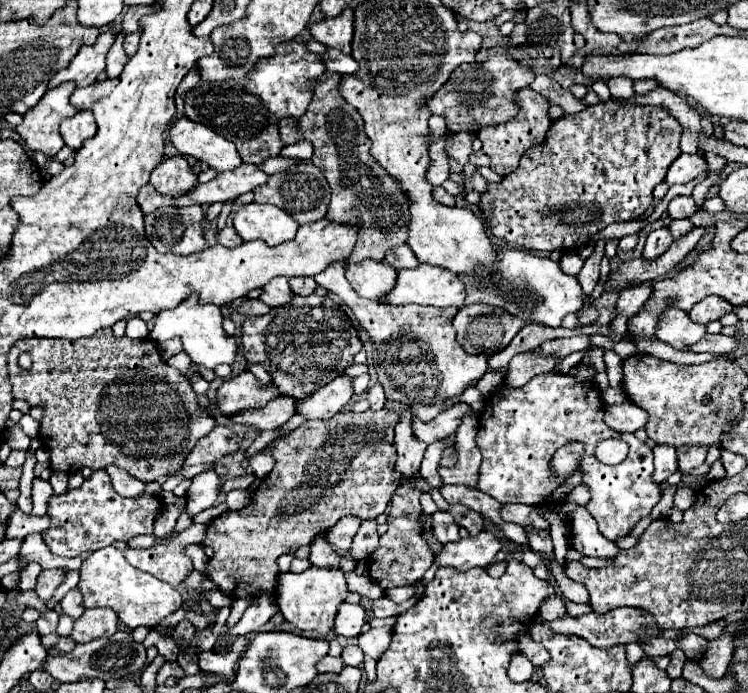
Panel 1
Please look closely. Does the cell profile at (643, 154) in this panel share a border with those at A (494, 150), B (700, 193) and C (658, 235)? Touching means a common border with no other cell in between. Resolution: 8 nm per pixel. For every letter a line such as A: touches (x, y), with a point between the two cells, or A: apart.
A: touches (526, 152)
B: apart
C: apart

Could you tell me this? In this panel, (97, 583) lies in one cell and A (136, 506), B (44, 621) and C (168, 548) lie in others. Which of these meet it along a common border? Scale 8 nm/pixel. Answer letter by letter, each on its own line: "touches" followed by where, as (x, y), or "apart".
A: touches (101, 547)
B: apart
C: touches (147, 572)

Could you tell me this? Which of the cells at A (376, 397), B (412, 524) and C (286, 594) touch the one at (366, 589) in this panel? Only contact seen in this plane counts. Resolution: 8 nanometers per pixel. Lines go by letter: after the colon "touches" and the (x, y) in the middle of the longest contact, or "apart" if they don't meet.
A: apart
B: touches (376, 582)
C: touches (346, 582)

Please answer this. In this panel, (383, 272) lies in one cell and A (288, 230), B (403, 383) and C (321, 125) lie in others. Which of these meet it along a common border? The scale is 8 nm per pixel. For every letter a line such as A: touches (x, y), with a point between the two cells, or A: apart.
A: apart
B: touches (354, 289)
C: touches (365, 260)

